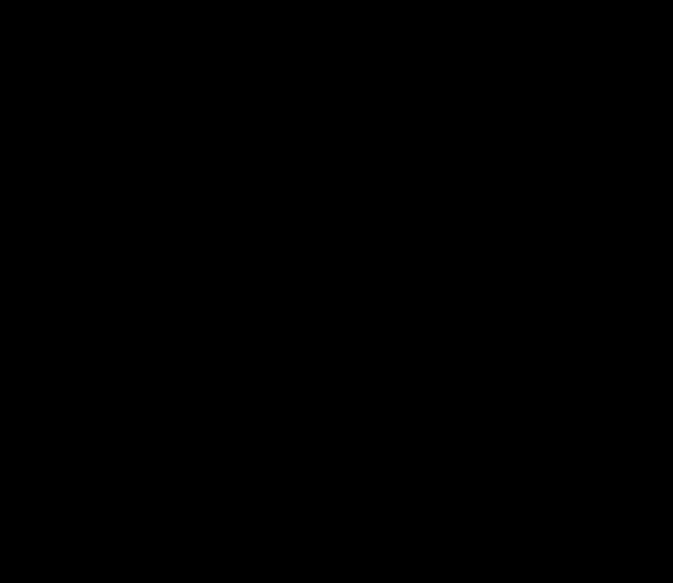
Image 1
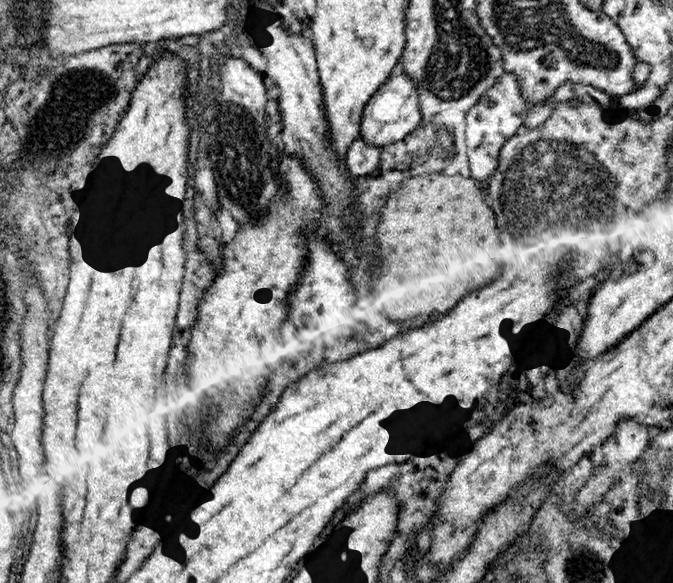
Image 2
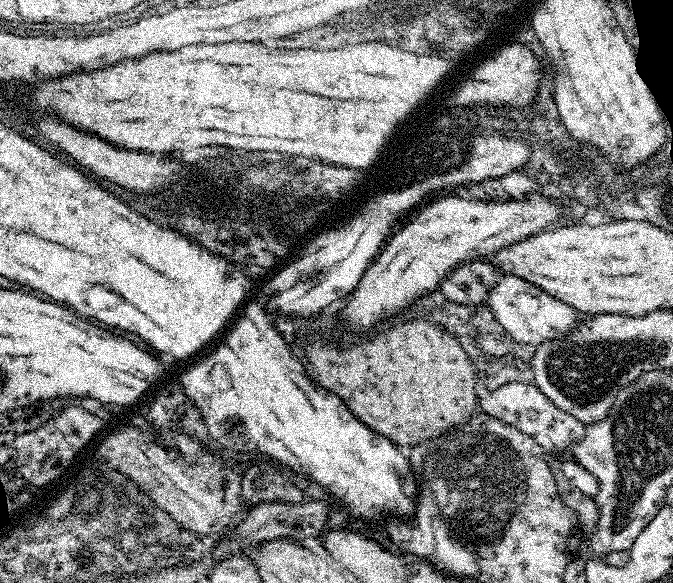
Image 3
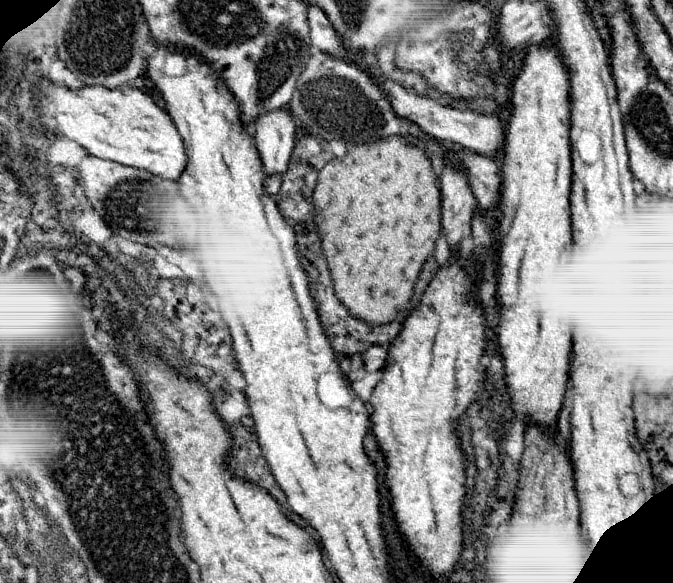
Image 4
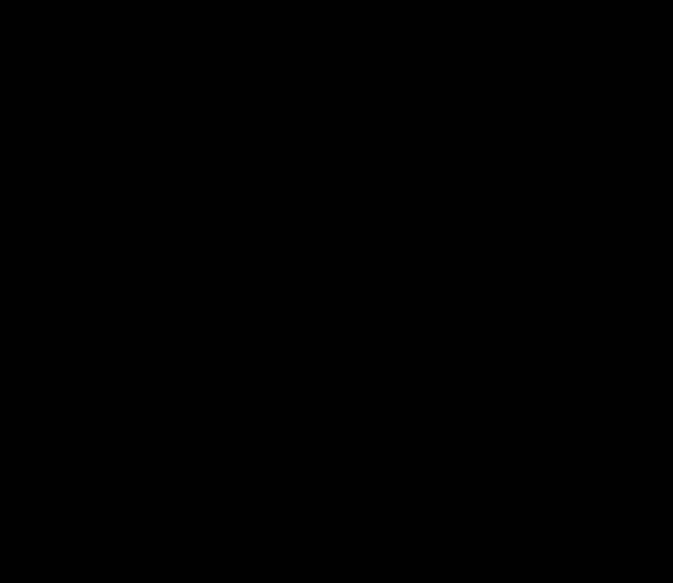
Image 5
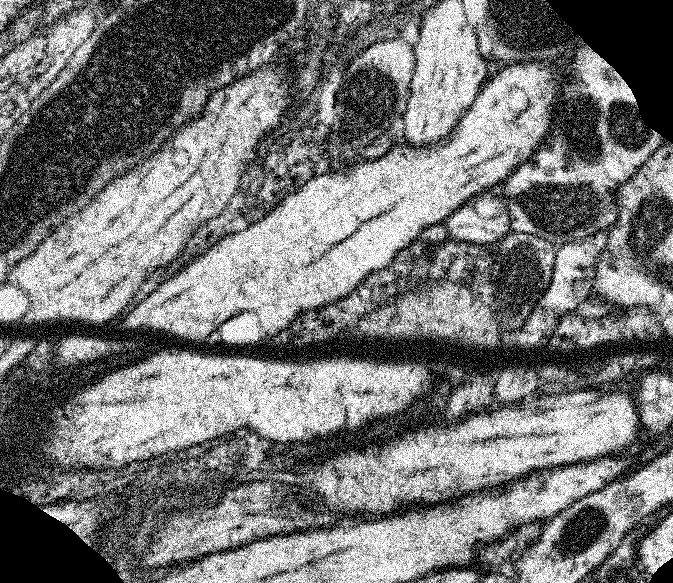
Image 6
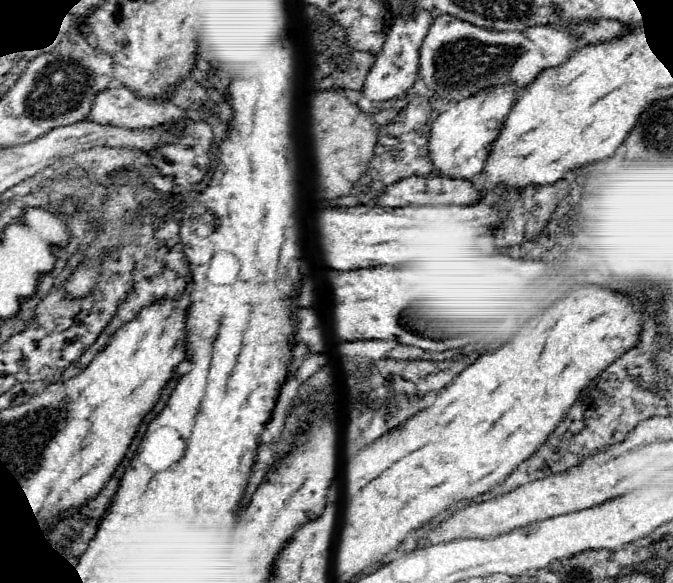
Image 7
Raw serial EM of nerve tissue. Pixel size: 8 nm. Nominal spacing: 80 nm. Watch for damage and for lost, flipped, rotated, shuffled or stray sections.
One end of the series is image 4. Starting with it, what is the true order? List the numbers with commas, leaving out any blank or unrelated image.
4, 6, 2, 3, 7

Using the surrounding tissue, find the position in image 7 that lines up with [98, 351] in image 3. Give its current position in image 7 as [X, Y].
[120, 404]

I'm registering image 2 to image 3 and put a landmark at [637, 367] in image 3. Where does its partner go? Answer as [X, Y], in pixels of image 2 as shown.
[466, 9]

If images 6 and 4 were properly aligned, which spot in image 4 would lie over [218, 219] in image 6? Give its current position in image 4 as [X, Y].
[222, 386]

